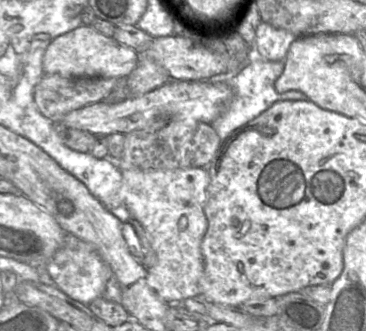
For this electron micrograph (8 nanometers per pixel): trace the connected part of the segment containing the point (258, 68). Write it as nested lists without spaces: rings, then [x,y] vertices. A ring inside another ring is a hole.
[[[252,57],[246,65],[228,81],[233,91],[233,99],[228,108],[211,124],[222,141],[227,140],[237,129],[258,117],[277,101],[307,101],[306,95],[299,91],[291,90],[278,93],[275,89],[275,81],[280,77],[284,69],[283,61],[266,61]]]

